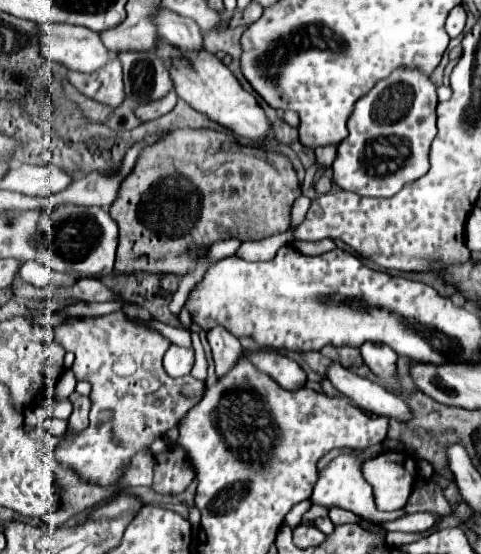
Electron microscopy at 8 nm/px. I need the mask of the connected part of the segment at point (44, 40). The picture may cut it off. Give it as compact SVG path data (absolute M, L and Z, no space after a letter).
M41 23L37 27L39 27L41 55L51 63L61 63L71 71L93 73L97 71L97 67L103 67L105 61L111 57L109 51L105 51L105 45L101 43L95 31L89 31L79 25L67 25L67 23Z

